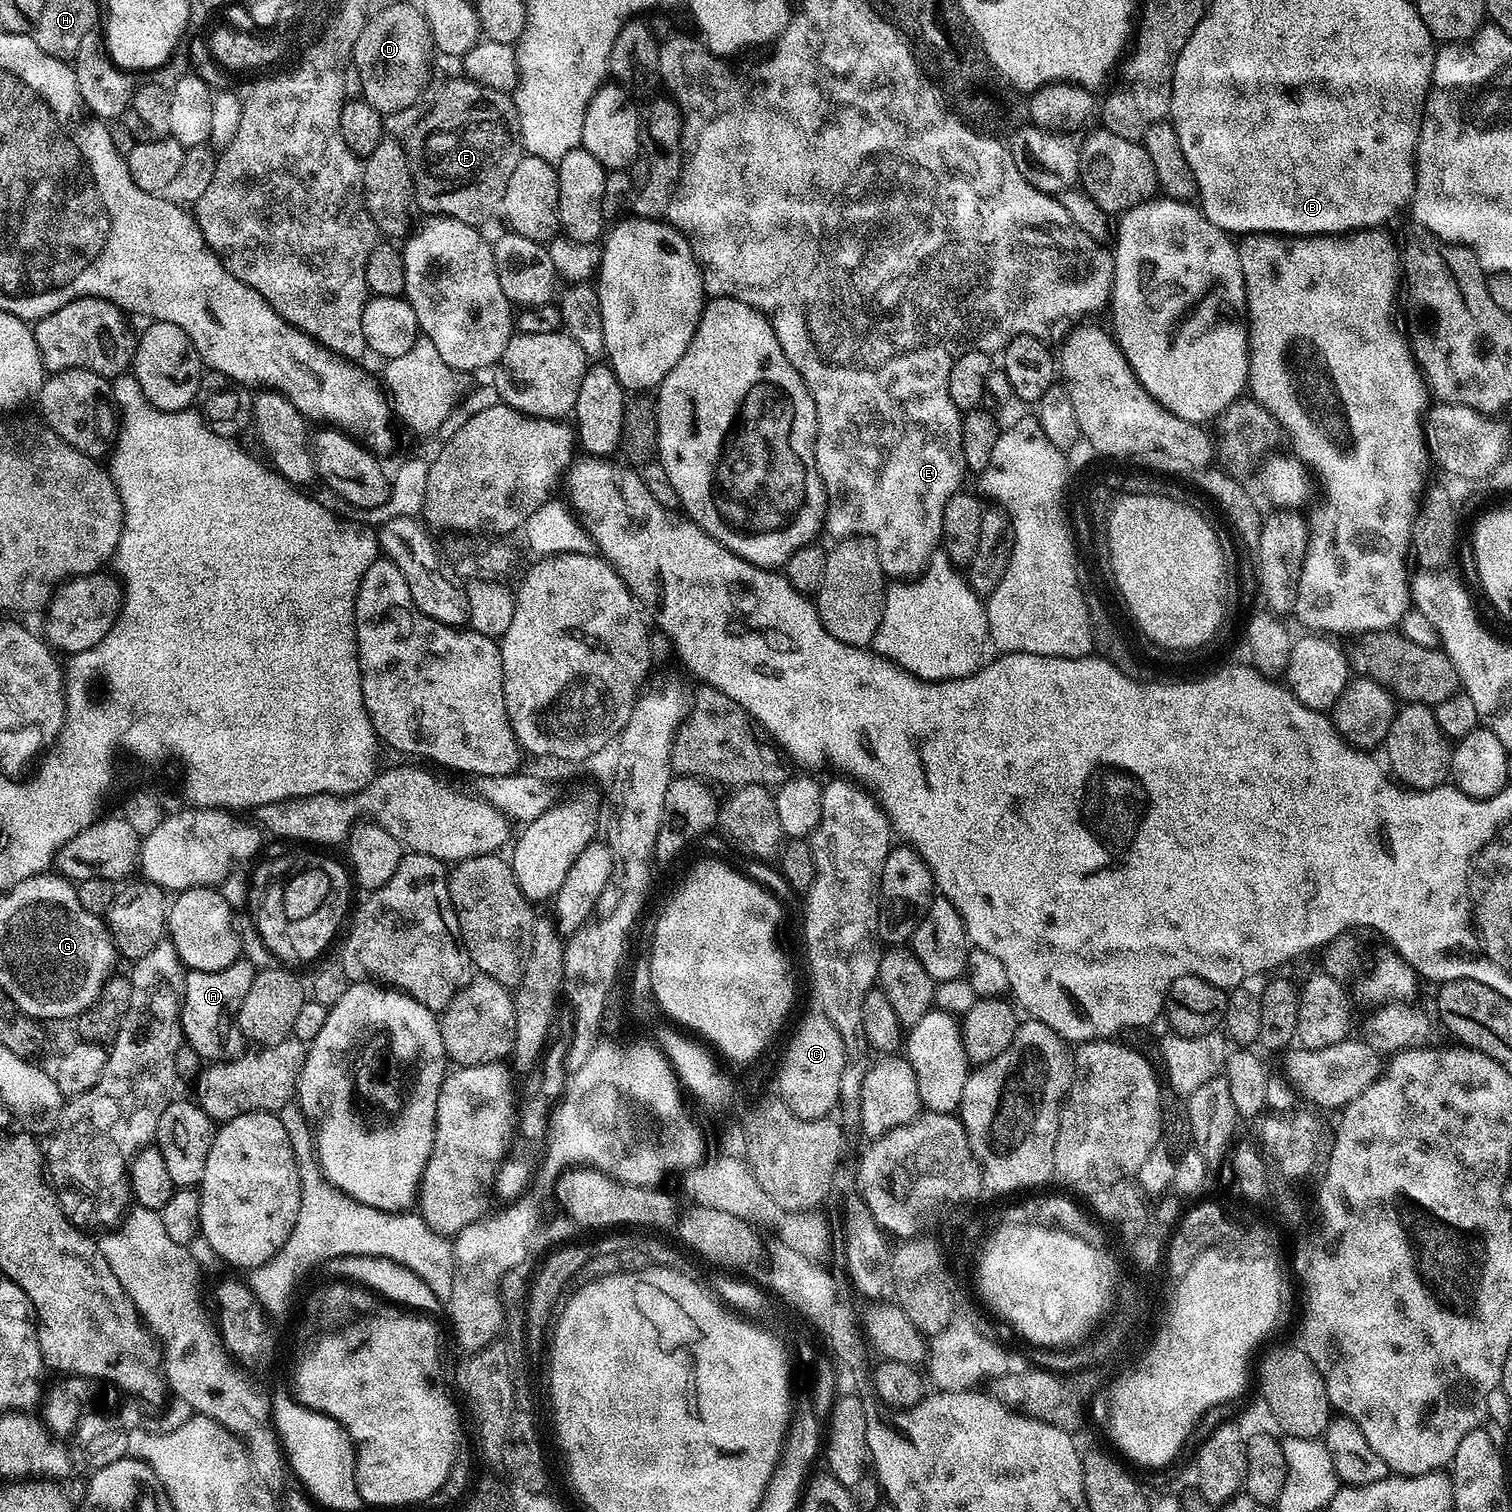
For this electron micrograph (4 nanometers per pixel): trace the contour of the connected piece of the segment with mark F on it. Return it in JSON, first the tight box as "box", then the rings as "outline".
{"box":[406,78,525,226],"outline":[[[459,78],[460,80],[452,80],[447,85],[441,87],[438,98],[432,103],[431,110],[426,113],[420,124],[412,132],[411,136],[406,140],[406,151],[408,153],[408,165],[412,171],[412,183],[414,185],[414,204],[417,209],[420,208],[432,218],[447,218],[457,220],[458,222],[466,222],[473,226],[484,226],[484,223],[491,218],[492,215],[501,211],[500,203],[506,194],[506,185],[510,182],[510,174],[514,174],[514,169],[518,167],[518,162],[525,156],[524,139],[520,133],[520,119],[518,118],[518,110],[516,109],[515,99],[507,92],[499,92],[498,90],[490,90],[483,88],[481,84],[475,84],[473,80],[467,78]]]}

